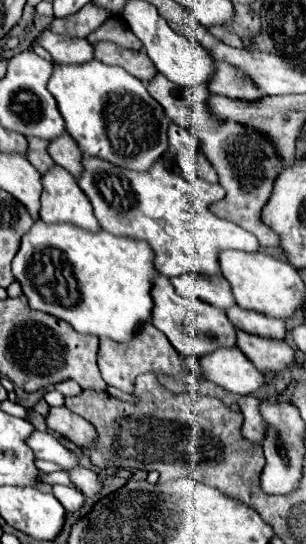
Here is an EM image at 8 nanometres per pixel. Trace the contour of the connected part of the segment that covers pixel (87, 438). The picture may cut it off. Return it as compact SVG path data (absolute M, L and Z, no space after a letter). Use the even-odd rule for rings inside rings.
M52 407L46 423L50 429L60 433L62 437L74 441L80 447L94 447L98 441L98 431L92 423L84 421L80 415L68 411L66 407Z

